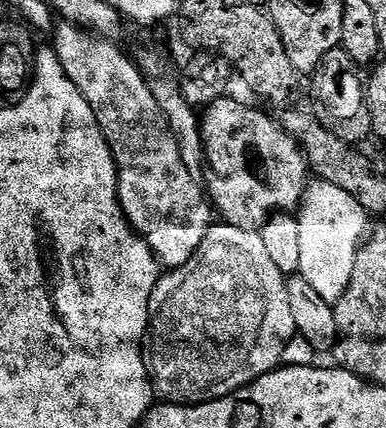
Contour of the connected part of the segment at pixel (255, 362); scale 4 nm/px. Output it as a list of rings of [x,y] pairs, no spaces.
[[[219,222],[211,225],[204,241],[200,241],[200,249],[188,257],[184,265],[167,270],[159,278],[157,285],[152,289],[150,298],[150,320],[146,326],[146,337],[144,340],[144,354],[146,357],[146,368],[150,374],[150,383],[155,392],[160,396],[163,403],[207,403],[216,401],[220,397],[228,397],[236,394],[241,387],[247,387],[252,381],[264,377],[270,371],[277,371],[282,363],[282,354],[285,346],[295,337],[296,320],[292,318],[292,309],[288,305],[288,289],[286,288],[287,276],[276,269],[276,264],[264,246],[261,234],[258,231],[248,229],[236,229],[232,225]]]

